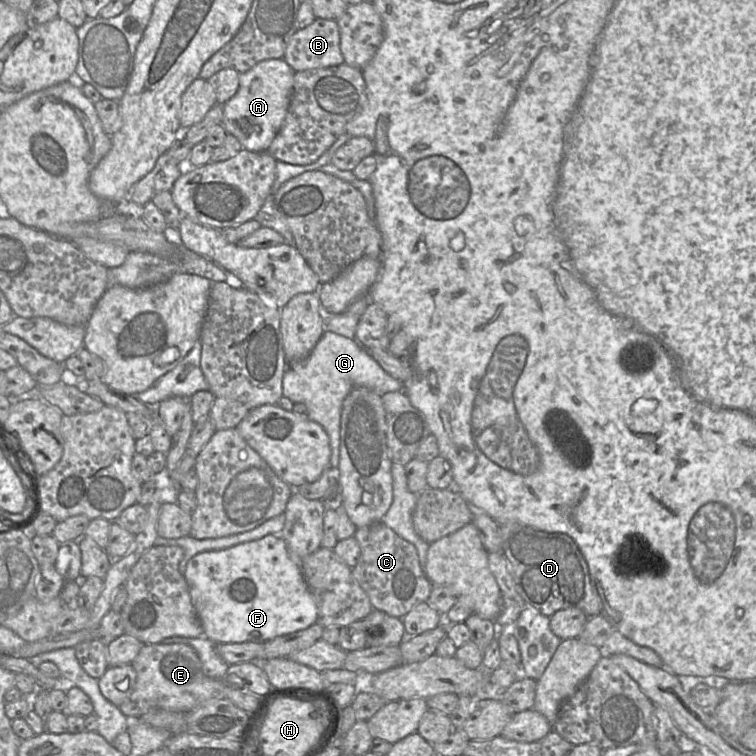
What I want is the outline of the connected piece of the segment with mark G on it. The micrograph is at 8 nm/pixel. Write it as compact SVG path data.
M325 331L311 353L303 360L287 362L283 374L282 393L293 403L303 403L308 411L308 418L319 423L329 436L331 457L330 466L337 468L340 458L340 420L343 401L355 387L366 387L382 396L388 392L402 391L403 383L393 378L364 349L356 339L350 339L331 331Z

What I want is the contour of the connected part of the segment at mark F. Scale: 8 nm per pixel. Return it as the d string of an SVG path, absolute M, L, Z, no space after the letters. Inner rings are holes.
M269 534L262 537L261 539L240 543L224 550L212 550L198 553L188 561L184 573L184 578L189 588L191 601L203 626L203 636L216 644L242 643L252 641L264 643L275 637L306 629L317 622L317 607L304 580L301 571L301 562L291 556L286 542L279 534Z

